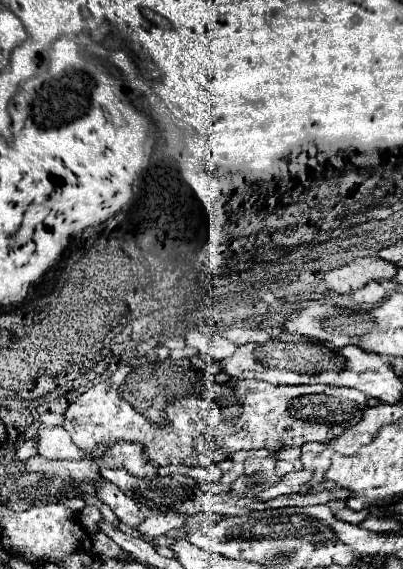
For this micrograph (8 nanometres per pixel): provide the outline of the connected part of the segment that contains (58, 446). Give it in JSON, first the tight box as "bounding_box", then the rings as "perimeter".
{"bounding_box":[37,427,89,459],"perimeter":[[[49,427],[37,431],[37,451],[47,459],[85,459],[89,457],[85,451],[77,449],[71,441],[69,433],[63,427]]]}

